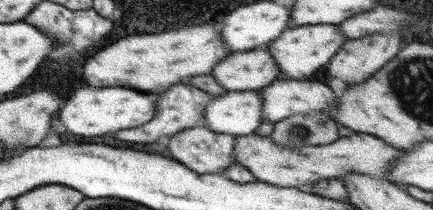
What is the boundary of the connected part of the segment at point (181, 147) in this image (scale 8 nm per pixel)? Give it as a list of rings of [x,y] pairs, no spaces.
[[[198,125],[170,137],[167,146],[170,155],[190,170],[221,175],[236,162],[233,139],[235,137],[213,133],[205,125]]]

